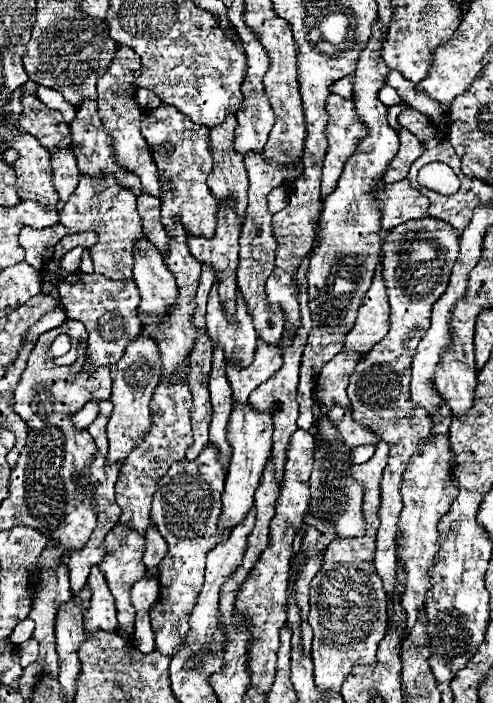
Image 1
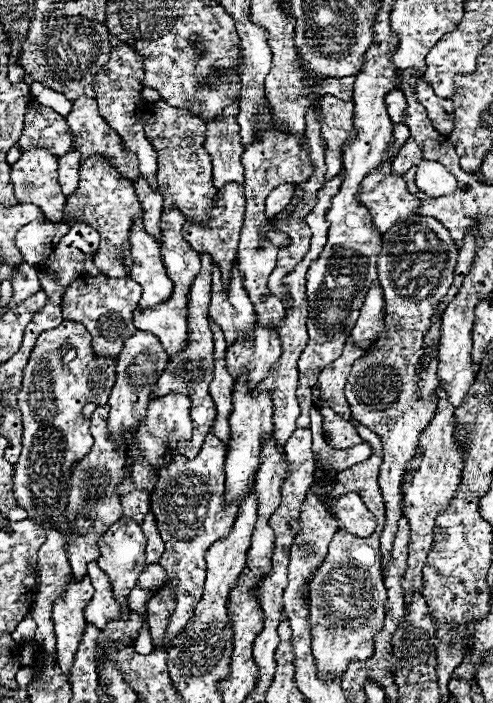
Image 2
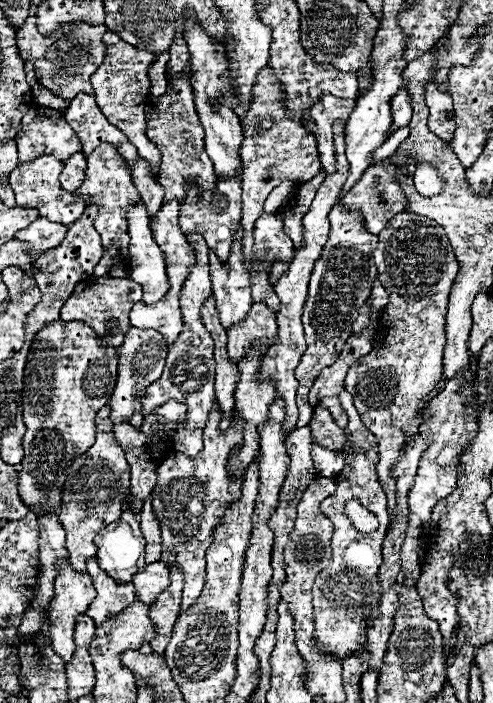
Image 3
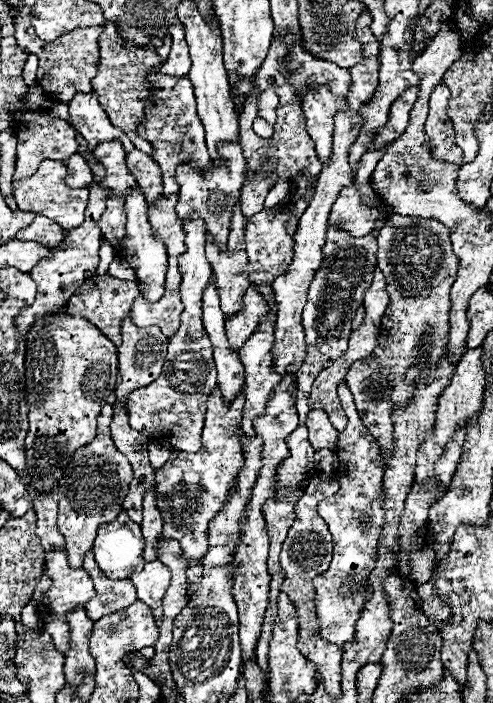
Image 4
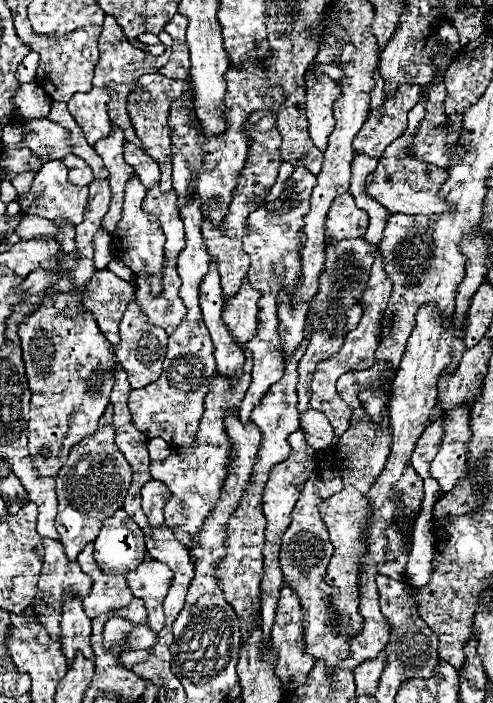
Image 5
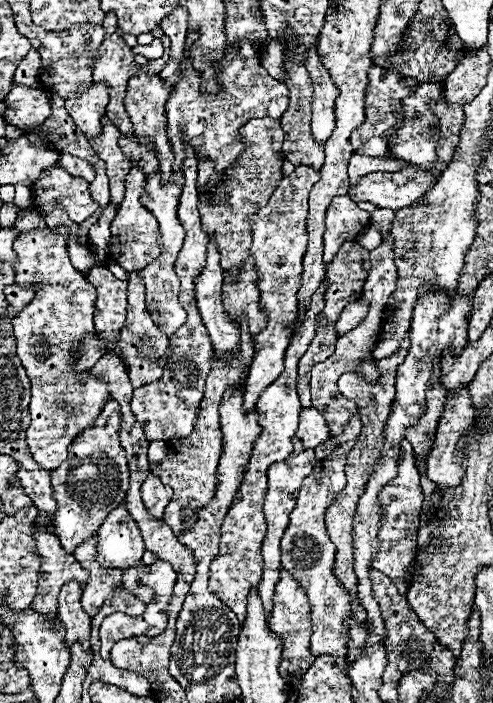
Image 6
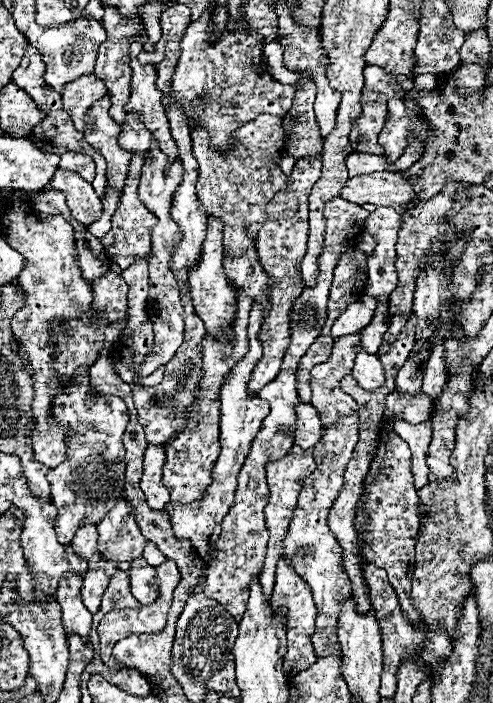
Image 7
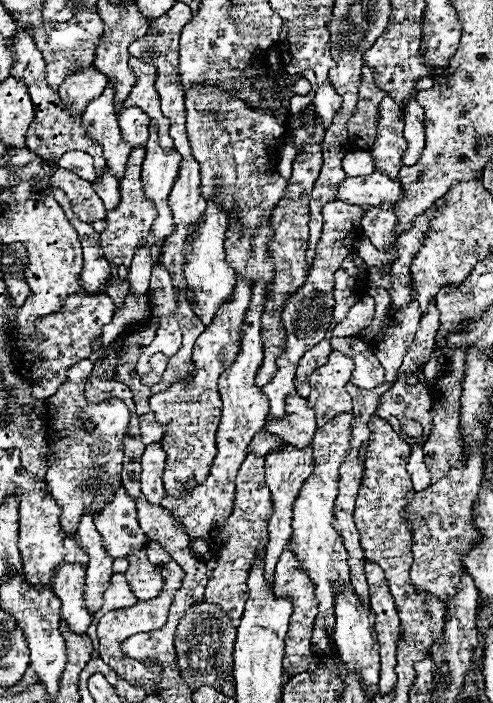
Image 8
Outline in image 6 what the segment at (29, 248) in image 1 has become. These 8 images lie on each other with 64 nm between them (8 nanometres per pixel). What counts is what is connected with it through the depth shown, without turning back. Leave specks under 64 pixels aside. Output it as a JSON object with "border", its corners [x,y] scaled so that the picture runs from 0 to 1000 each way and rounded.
{"border":[[[41,302],[37,313],[28,319],[32,330],[69,330],[69,327],[89,327],[89,324],[93,324],[89,310],[77,304],[65,304],[65,302]]]}

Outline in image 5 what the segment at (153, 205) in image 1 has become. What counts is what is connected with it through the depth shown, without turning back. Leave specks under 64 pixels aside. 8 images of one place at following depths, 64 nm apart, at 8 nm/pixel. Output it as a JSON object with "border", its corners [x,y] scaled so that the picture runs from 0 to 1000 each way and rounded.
{"border":[[[252,202],[252,228],[272,239],[296,270],[325,265],[325,239],[288,211],[272,208],[268,202]]]}

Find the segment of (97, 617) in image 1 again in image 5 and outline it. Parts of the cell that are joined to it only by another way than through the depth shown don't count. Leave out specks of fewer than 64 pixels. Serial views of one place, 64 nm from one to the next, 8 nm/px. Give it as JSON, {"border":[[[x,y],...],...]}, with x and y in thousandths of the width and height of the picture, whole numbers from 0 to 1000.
{"border":[[[178,774],[170,785],[158,791],[158,802],[166,814],[174,814],[187,822],[187,842],[166,853],[170,871],[178,879],[195,879],[223,868],[243,868],[264,859],[268,839],[256,834],[252,819],[219,819],[199,808],[199,802],[187,794],[191,774]]]}

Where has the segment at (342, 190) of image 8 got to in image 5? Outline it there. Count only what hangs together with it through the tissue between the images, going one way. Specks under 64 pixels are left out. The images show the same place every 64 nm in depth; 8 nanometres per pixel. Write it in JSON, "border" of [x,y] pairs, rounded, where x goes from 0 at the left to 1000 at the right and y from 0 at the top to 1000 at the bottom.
{"border":[[[864,137],[828,159],[828,182],[824,188],[799,199],[775,219],[771,230],[767,230],[767,239],[746,250],[742,256],[742,270],[746,276],[767,284],[771,290],[779,290],[795,304],[832,304],[832,307],[872,307],[872,304],[901,304],[917,296],[917,290],[888,279],[892,273],[892,265],[905,259],[909,253],[909,242],[905,239],[892,239],[892,236],[880,236],[880,233],[868,233],[868,230],[856,230],[856,228],[844,228],[828,211],[840,205],[840,191],[852,179],[852,174],[860,171],[860,162],[864,162]]]}

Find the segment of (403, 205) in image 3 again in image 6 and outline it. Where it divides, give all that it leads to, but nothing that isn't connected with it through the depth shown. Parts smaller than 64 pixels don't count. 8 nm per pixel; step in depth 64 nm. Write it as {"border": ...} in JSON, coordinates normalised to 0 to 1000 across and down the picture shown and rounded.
{"border":[[[706,277],[682,279],[661,302],[661,333],[657,333],[657,373],[673,373],[690,347],[726,339],[751,313],[751,303],[726,296]]]}

